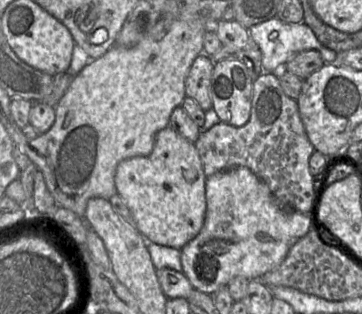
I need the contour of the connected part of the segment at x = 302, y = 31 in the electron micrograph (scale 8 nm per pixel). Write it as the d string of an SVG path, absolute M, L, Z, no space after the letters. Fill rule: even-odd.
M275 16L272 19L251 26L249 34L251 43L257 46L262 53L263 72L279 72L291 57L301 51L310 49L319 51L325 63L337 62L337 52L324 46L305 22L285 23Z

